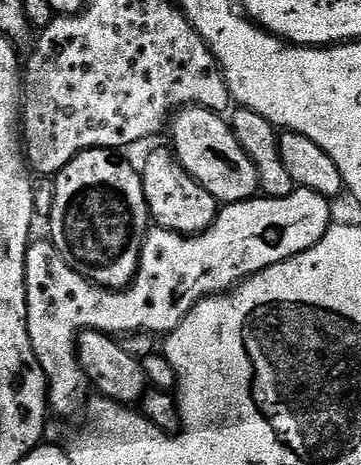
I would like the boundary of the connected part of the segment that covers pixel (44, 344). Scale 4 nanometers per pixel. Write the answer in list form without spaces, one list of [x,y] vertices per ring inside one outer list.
[[[296,188],[292,193],[288,193],[285,197],[270,197],[268,195],[258,195],[250,199],[250,201],[235,201],[226,204],[224,208],[217,214],[217,220],[205,230],[204,233],[196,235],[186,235],[183,233],[175,233],[172,229],[163,229],[160,227],[150,228],[149,234],[145,237],[145,246],[141,252],[141,265],[137,268],[137,275],[133,279],[132,285],[127,289],[105,289],[101,285],[95,285],[89,278],[82,275],[80,269],[74,267],[68,260],[67,262],[61,258],[61,253],[49,241],[34,240],[29,247],[29,253],[25,260],[25,298],[27,299],[27,327],[29,328],[29,338],[31,339],[31,347],[35,351],[35,355],[39,359],[39,363],[45,372],[45,380],[49,383],[49,408],[54,414],[58,413],[61,417],[73,417],[82,412],[87,404],[87,398],[91,393],[91,386],[86,378],[83,367],[77,358],[77,336],[84,331],[84,329],[98,329],[101,333],[108,333],[110,335],[116,334],[117,321],[121,321],[125,317],[125,313],[121,309],[117,309],[117,297],[122,297],[125,301],[130,301],[129,309],[137,317],[149,317],[149,321],[133,321],[129,325],[129,329],[133,333],[161,333],[160,335],[168,335],[172,333],[173,329],[179,327],[180,323],[189,312],[195,308],[196,305],[203,300],[204,297],[216,297],[224,295],[237,288],[242,281],[249,280],[253,274],[263,271],[272,265],[283,263],[287,259],[291,259],[295,255],[299,255],[303,251],[307,251],[311,247],[315,247],[315,243],[319,243],[325,235],[327,235],[330,226],[334,224],[333,218],[334,202],[328,197],[324,197],[322,193],[316,193],[310,189]]]

